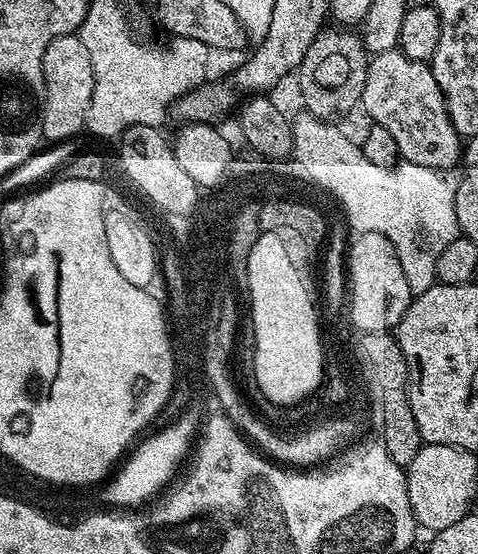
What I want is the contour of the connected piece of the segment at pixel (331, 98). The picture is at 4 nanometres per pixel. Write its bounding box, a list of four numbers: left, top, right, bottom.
[297,28,369,120]

